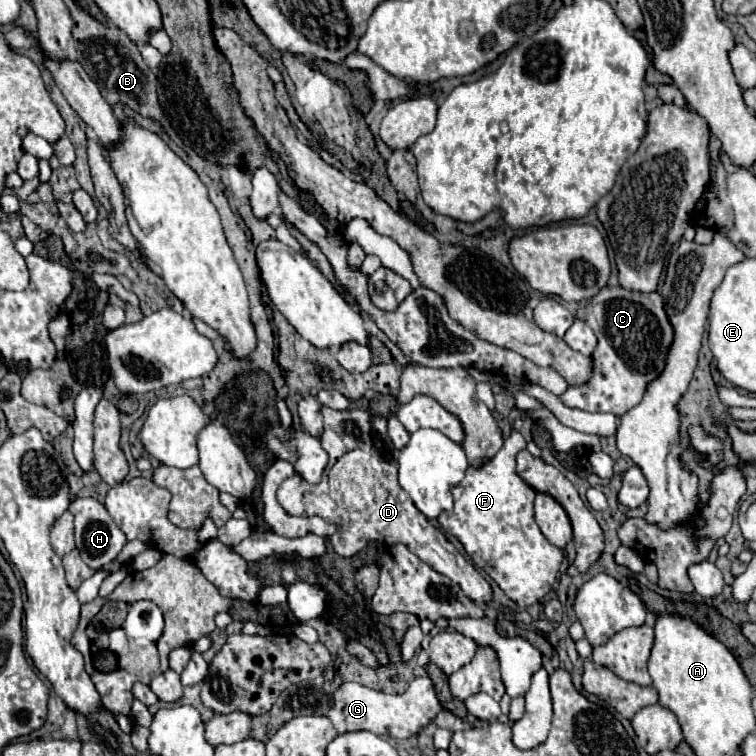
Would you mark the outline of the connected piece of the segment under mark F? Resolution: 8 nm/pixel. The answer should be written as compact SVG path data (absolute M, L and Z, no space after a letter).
M512 430L496 456L478 468L468 466L466 476L452 490L454 508L442 512L438 522L462 542L472 562L480 566L518 608L528 608L552 590L564 550L554 548L534 520L536 490L516 472L516 454L522 448L526 448L526 440L518 430Z

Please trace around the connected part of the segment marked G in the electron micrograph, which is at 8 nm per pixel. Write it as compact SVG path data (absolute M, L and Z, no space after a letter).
M416 676L404 694L384 694L380 690L366 688L358 682L344 682L334 692L334 706L328 710L328 718L334 728L342 732L350 730L368 730L378 736L394 736L394 738L410 738L422 726L430 724L434 716L442 710L432 680L428 676Z

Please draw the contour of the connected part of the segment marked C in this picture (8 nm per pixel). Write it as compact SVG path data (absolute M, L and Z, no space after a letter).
M606 286L596 296L580 302L578 314L596 334L598 346L592 354L594 374L582 386L570 386L560 400L570 408L586 412L614 412L622 416L634 408L648 386L664 368L666 352L672 342L672 326L664 312L658 292L630 292L622 286Z

